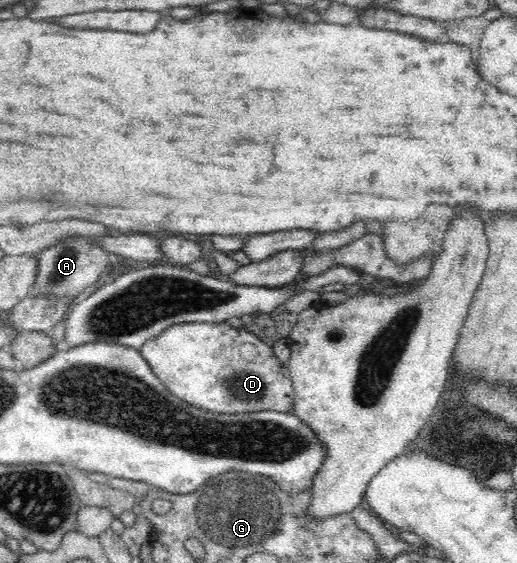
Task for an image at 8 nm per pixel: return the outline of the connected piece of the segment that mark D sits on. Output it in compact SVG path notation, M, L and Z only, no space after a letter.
M227 322L172 325L146 341L140 355L178 399L198 409L221 414L293 409L295 393L289 368L254 333L234 329Z

